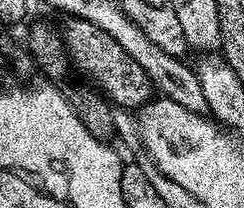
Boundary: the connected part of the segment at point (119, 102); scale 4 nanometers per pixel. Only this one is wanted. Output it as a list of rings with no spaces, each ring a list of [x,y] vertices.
[[[71,17],[70,23],[64,26],[64,37],[66,39],[66,53],[70,55],[73,69],[91,78],[89,81],[115,107],[131,112],[137,112],[151,101],[152,87],[150,80],[143,68],[132,60],[127,52],[121,48],[110,35],[102,33],[102,30],[83,18]]]

